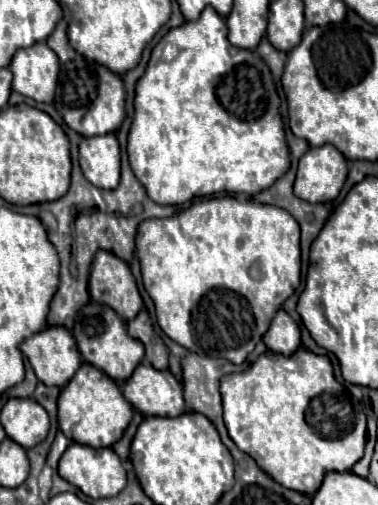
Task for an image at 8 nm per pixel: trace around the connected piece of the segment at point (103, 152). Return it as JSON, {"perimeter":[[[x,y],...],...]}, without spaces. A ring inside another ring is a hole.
{"perimeter":[[[114,134],[92,136],[80,142],[80,168],[102,190],[114,190],[120,182],[120,146]]]}

